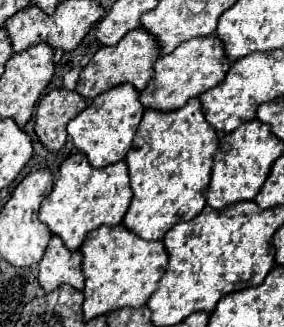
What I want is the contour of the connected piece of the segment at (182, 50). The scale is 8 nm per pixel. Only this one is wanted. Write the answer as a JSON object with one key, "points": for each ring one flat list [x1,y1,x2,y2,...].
{"points":[[204,36,200,40,188,40,180,44,174,52,162,54,154,64,154,78,140,92,140,102,144,108,156,108,162,112,182,108,190,98,204,94,206,90,220,84,230,68,230,58,226,56,224,44,218,36]]}

